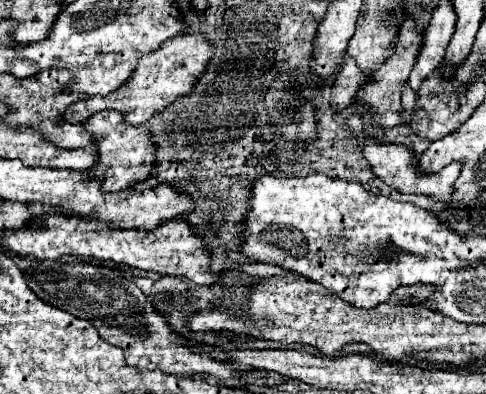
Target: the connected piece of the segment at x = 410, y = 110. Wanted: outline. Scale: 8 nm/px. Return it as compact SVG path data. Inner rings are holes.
M407 83L403 85L401 104L403 107L403 113L401 115L402 123L409 124L412 115L415 112L415 102L417 99L416 93L409 87Z

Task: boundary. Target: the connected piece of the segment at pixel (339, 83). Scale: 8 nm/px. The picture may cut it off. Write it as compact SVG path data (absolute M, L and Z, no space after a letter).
M348 58L332 86L332 102L330 102L332 112L342 112L346 106L350 106L358 86L366 78L368 78L368 74L360 72L360 68L356 68L356 62L352 58Z

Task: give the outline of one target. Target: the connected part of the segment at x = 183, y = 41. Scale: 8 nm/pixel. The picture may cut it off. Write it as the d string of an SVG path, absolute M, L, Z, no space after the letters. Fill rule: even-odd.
M174 36L172 40L166 40L156 48L156 52L146 52L140 56L140 64L136 66L136 72L132 72L132 80L128 84L122 84L116 88L116 92L110 92L104 96L92 96L86 100L78 100L68 112L64 112L64 120L70 124L82 124L90 114L96 114L100 110L120 110L124 112L124 120L128 124L142 124L152 114L162 110L166 104L172 104L182 94L190 94L196 80L206 70L206 64L212 60L214 48L208 46L206 38L200 36Z

